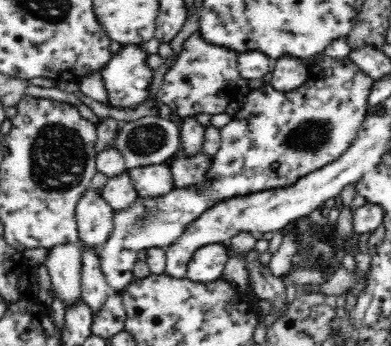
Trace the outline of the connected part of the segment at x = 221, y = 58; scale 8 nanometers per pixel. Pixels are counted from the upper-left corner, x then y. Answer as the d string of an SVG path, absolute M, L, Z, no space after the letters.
M200 31L191 33L175 64L164 75L164 81L156 99L169 105L176 116L195 116L199 113L215 115L225 113L229 103L238 94L238 53L230 49L206 43Z

